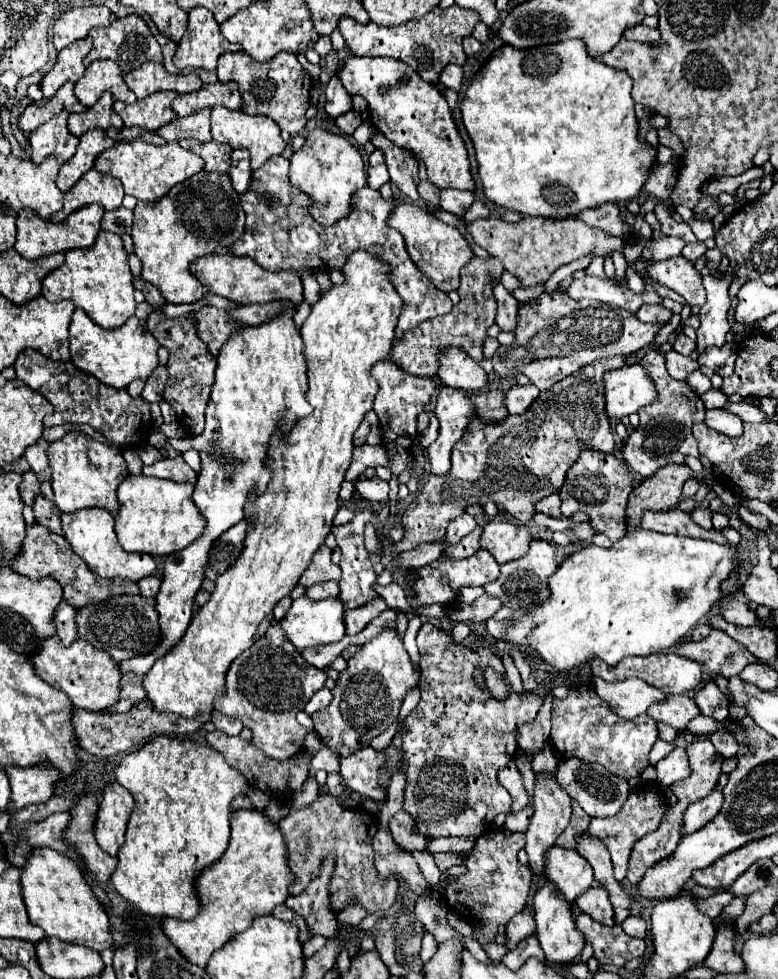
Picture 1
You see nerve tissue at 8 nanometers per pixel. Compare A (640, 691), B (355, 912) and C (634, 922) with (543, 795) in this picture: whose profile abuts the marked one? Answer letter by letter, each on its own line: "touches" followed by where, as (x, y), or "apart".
A: apart
B: apart
C: apart

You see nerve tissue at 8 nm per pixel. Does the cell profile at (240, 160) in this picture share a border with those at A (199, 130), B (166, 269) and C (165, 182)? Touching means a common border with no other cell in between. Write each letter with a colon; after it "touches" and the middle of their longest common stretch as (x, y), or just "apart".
A: apart
B: touches (232, 184)
C: apart

